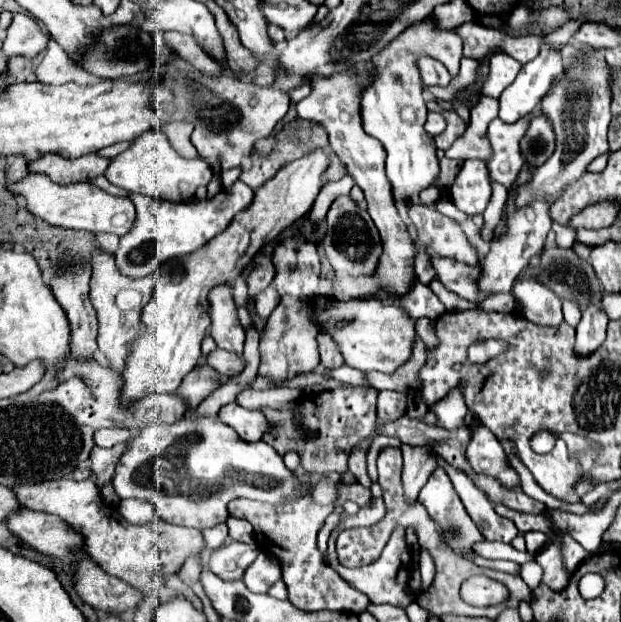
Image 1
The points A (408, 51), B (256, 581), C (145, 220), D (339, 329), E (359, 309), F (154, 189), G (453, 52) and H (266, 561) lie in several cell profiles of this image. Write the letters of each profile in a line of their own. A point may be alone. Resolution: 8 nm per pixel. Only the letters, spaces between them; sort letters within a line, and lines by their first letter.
A G
B H
C
D E
F

